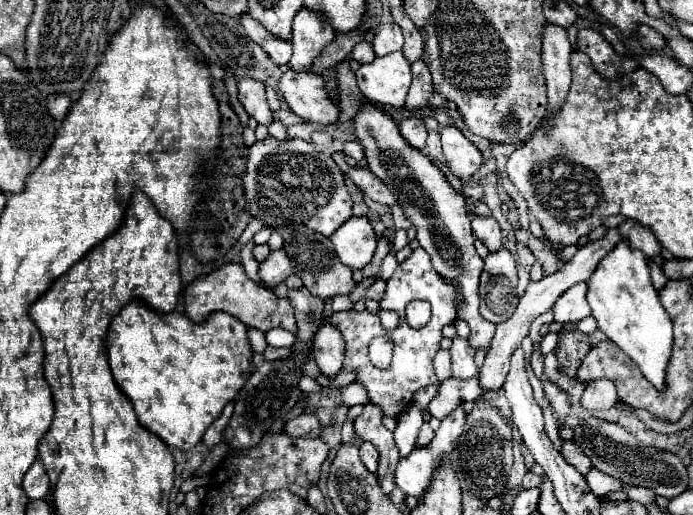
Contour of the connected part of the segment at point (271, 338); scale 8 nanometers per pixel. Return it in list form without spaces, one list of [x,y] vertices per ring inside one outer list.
[[[269,330],[265,334],[265,338],[267,338],[269,346],[293,346],[293,342],[295,342],[295,336],[285,330]]]

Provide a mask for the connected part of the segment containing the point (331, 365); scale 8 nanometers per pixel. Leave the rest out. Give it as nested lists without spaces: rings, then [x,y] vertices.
[[[323,322],[313,336],[313,358],[323,374],[335,378],[345,360],[345,340],[331,322]]]

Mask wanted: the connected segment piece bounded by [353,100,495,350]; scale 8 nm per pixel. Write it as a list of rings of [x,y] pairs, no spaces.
[[[361,100],[359,112],[353,118],[355,136],[365,148],[367,168],[381,178],[387,188],[397,196],[397,204],[403,208],[405,218],[417,228],[417,240],[421,248],[431,256],[431,262],[443,278],[451,278],[459,286],[459,318],[467,320],[471,334],[469,344],[473,348],[489,348],[489,342],[495,334],[495,324],[487,322],[479,314],[479,274],[483,270],[483,258],[473,246],[473,230],[469,220],[469,210],[465,198],[449,184],[445,174],[433,164],[429,156],[413,148],[399,132],[397,122],[379,106],[369,100]]]

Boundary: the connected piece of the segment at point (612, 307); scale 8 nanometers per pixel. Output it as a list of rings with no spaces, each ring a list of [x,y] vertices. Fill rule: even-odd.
[[[619,240],[607,256],[601,258],[593,276],[587,280],[587,302],[593,310],[599,330],[613,340],[643,372],[643,376],[663,388],[665,368],[673,346],[673,322],[663,310],[657,290],[651,284],[647,258],[633,250],[627,240]]]

